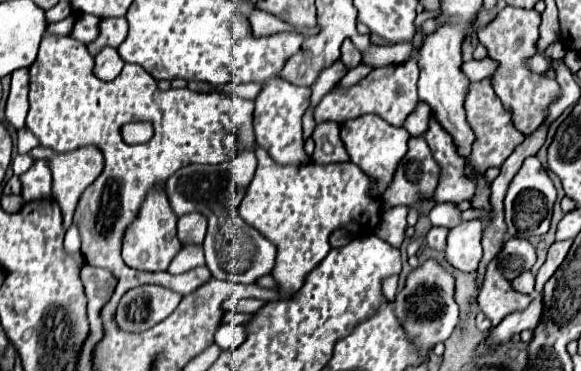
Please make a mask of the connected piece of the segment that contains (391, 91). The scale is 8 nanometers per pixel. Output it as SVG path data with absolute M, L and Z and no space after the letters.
M415 58L407 60L405 64L373 68L367 74L367 78L363 78L359 84L355 84L355 86L351 86L347 90L335 88L335 90L327 92L327 96L323 96L323 100L315 108L315 120L317 122L333 120L337 124L343 124L345 120L353 120L353 118L359 118L363 114L377 114L383 120L391 122L393 126L401 126L403 120L407 118L407 114L419 102L417 78L419 78L419 68L417 68Z

